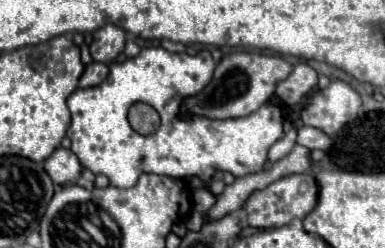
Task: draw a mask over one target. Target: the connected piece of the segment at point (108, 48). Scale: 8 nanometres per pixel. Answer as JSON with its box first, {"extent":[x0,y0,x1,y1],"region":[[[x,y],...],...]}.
{"extent":[90,24,126,64],"region":[[[106,24],[100,30],[96,30],[94,40],[90,44],[90,54],[94,62],[110,64],[124,50],[124,44],[126,44],[126,32],[116,24]]]}

